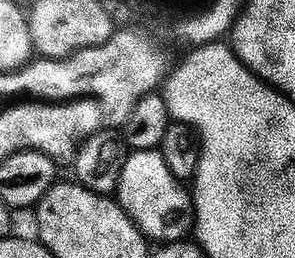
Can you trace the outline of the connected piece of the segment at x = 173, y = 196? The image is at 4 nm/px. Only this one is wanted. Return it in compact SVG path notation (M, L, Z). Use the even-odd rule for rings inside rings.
M159 149L138 150L129 153L124 160L118 201L120 207L127 212L133 224L141 230L146 223L150 226L158 224L162 228L170 230L191 231L194 226L194 202L184 191L185 183L175 178L166 164L166 160L160 155Z

